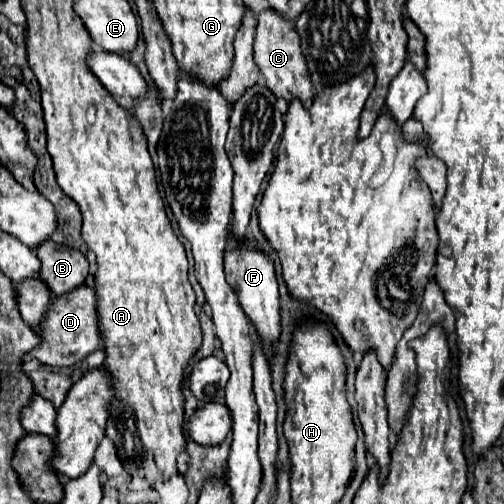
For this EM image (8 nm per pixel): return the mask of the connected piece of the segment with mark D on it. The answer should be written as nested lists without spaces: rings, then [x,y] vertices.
[[[80,286],[72,292],[66,292],[64,296],[52,298],[52,304],[48,308],[48,316],[40,322],[38,328],[40,344],[24,356],[22,362],[38,360],[46,366],[74,366],[76,362],[84,360],[90,352],[102,348],[100,332],[98,332],[98,320],[96,320],[96,294],[90,286]]]

